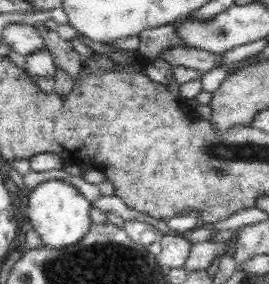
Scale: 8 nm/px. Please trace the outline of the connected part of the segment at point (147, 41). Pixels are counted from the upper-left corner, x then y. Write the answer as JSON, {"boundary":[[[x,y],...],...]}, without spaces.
{"boundary":[[[176,22],[152,30],[144,30],[140,34],[140,48],[136,50],[144,60],[154,62],[160,58],[162,52],[172,48],[190,48],[178,34],[176,34]]]}

